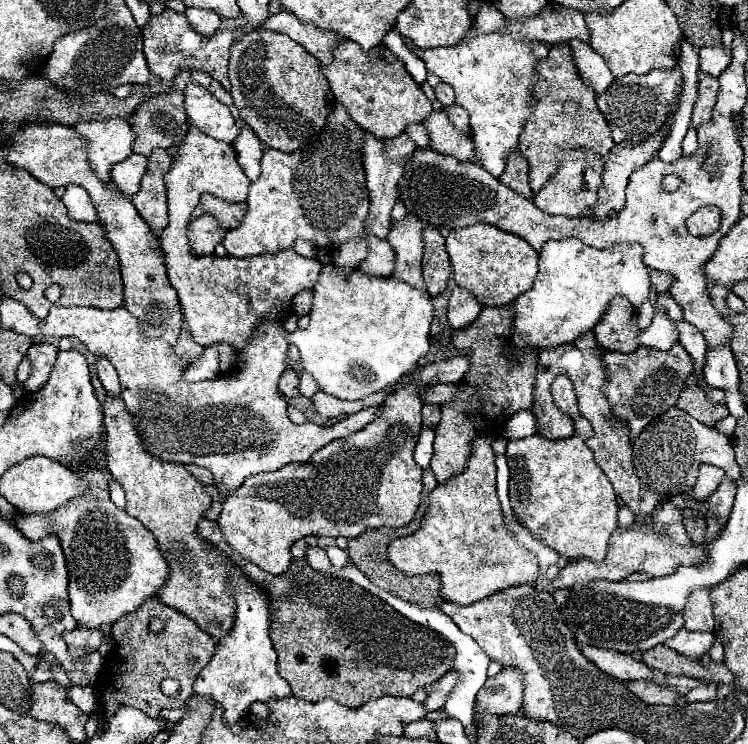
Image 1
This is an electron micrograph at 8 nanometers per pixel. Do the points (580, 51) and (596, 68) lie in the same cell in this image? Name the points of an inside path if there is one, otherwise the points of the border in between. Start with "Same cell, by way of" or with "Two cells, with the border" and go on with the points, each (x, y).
Same cell, by way of (589, 59)

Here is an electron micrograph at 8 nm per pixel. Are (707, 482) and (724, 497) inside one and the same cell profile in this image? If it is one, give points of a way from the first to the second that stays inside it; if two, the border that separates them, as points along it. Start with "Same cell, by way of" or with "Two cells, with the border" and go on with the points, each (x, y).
Two cells, with the border (691, 496), (694, 499), (696, 499), (696, 501), (707, 501), (717, 491), (717, 488), (720, 486), (720, 483), (723, 481), (723, 478), (726, 475)

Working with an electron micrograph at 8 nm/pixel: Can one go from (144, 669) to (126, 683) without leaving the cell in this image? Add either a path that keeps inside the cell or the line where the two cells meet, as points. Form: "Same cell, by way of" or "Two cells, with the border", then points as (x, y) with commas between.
Same cell, by way of (135, 674)

